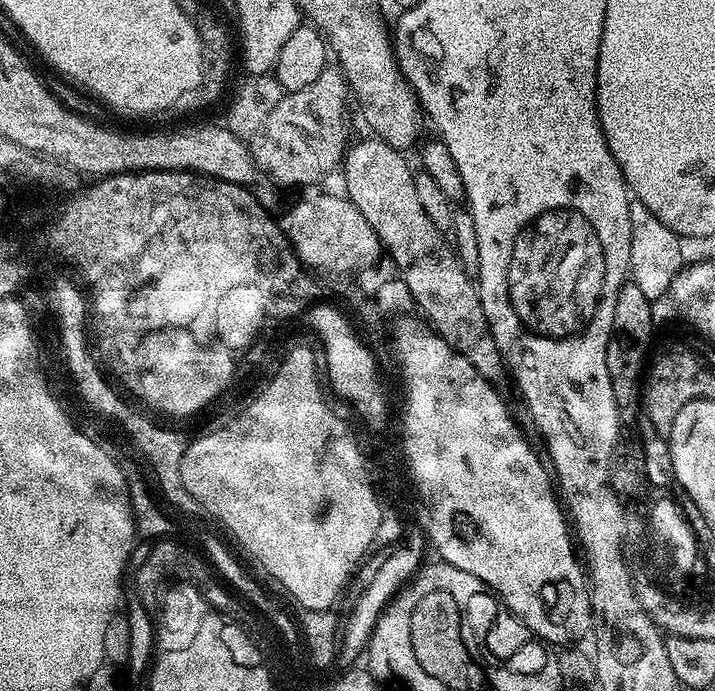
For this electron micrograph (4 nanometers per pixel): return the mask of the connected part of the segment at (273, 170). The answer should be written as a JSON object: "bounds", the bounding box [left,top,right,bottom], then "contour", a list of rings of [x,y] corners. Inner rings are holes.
{"bounds":[250,64,350,188],"contour":[[[332,64],[324,68],[322,74],[320,74],[318,78],[314,80],[314,82],[310,82],[310,84],[307,86],[302,86],[301,90],[285,92],[283,98],[281,98],[281,100],[278,102],[278,106],[274,106],[274,110],[270,110],[268,112],[268,117],[264,119],[263,128],[261,128],[260,131],[256,133],[254,139],[251,141],[250,147],[256,167],[260,169],[261,173],[263,173],[265,177],[269,176],[269,178],[272,179],[274,183],[285,184],[285,186],[288,188],[296,188],[298,186],[312,186],[322,181],[335,167],[336,169],[339,167],[339,164],[341,163],[343,155],[346,151],[348,144],[348,141],[346,142],[346,138],[348,136],[348,132],[346,130],[345,106],[348,100],[350,102],[350,89],[348,87],[347,80],[343,76],[343,72],[341,72],[339,67],[336,67]]]}

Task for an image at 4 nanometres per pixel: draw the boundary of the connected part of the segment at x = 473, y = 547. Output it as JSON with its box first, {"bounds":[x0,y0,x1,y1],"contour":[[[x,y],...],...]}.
{"bounds":[392,314,592,646],"contour":[[[412,314],[401,315],[392,324],[397,323],[392,328],[392,348],[396,351],[396,360],[400,363],[400,376],[404,379],[402,429],[408,433],[408,457],[410,466],[416,471],[418,490],[424,492],[427,539],[430,541],[431,547],[433,549],[436,547],[436,552],[440,555],[437,557],[443,563],[458,566],[458,570],[466,570],[466,574],[474,574],[474,578],[478,578],[485,584],[488,591],[495,594],[500,603],[532,631],[533,636],[539,636],[541,641],[547,642],[549,645],[568,646],[573,642],[580,642],[584,635],[586,637],[589,635],[592,627],[592,603],[588,597],[588,581],[585,569],[578,559],[577,549],[574,547],[574,538],[570,533],[565,511],[558,501],[545,463],[543,466],[536,458],[535,452],[528,445],[527,438],[520,433],[515,418],[508,413],[508,408],[504,405],[499,390],[496,389],[499,387],[493,381],[482,378],[482,374],[478,374],[478,370],[474,370],[474,366],[470,366],[470,362],[466,362],[463,354],[452,349],[423,319],[415,320],[413,316]]]}

